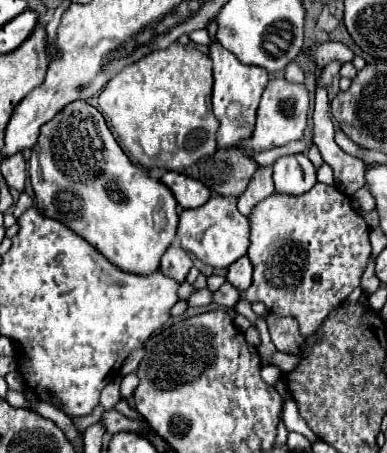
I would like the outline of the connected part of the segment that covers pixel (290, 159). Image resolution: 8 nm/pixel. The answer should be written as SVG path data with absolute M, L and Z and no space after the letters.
M305 154L281 156L273 166L275 190L283 194L305 194L317 184L315 166Z

